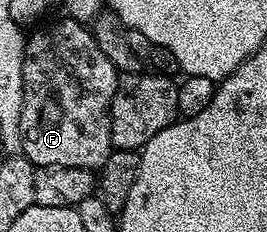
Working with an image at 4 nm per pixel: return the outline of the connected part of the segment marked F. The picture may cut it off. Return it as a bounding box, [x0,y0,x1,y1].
[20,20,119,171]

